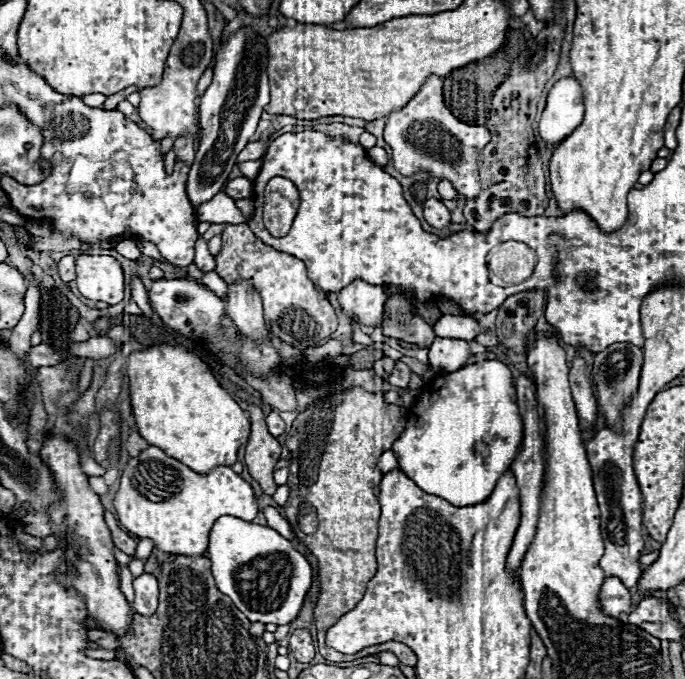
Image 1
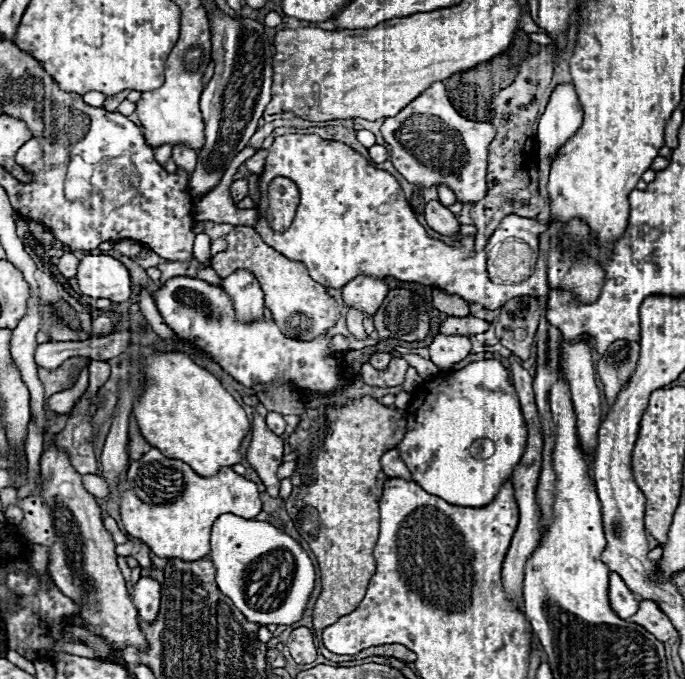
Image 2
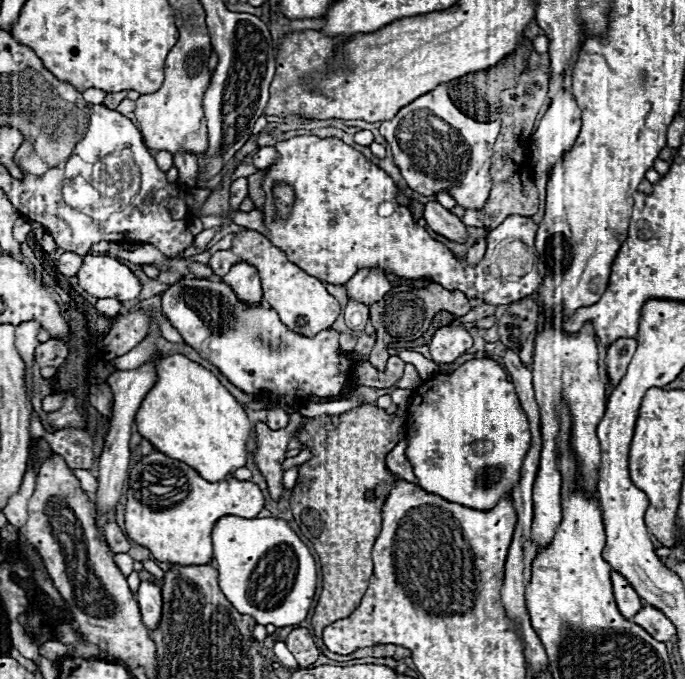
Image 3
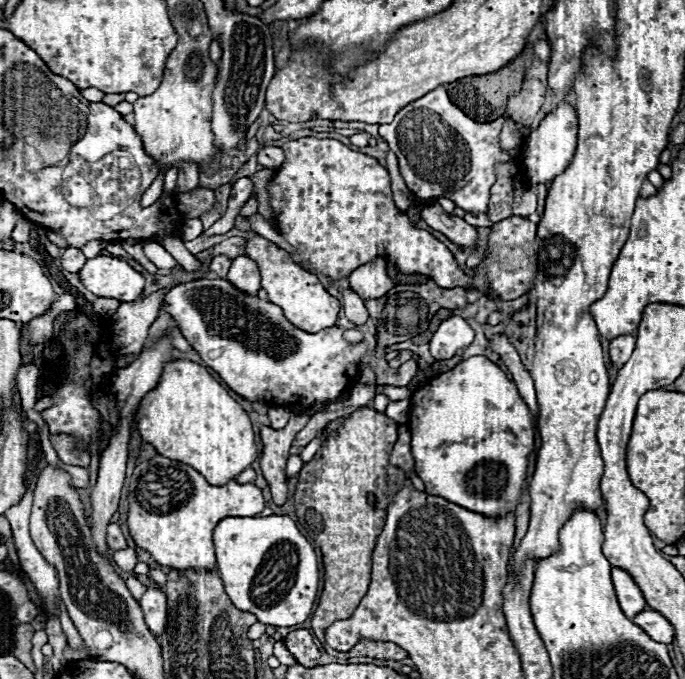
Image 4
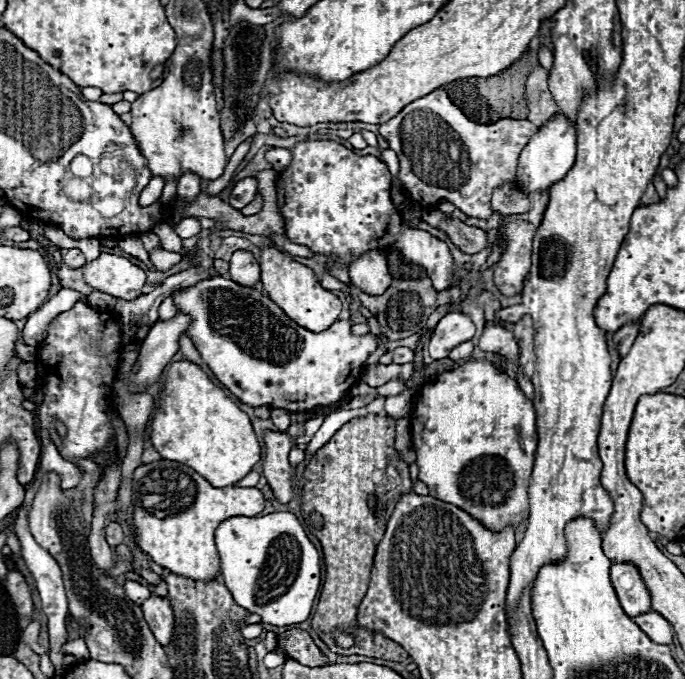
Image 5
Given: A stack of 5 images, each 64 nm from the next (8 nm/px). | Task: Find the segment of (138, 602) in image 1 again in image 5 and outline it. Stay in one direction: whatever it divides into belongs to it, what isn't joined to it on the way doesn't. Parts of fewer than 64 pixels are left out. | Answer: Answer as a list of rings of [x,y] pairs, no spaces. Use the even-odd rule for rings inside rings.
[[[150,594],[150,598],[146,598],[146,600],[142,602],[142,610],[144,610],[144,620],[148,622],[152,634],[156,636],[156,640],[158,640],[162,646],[166,646],[166,644],[170,642],[172,624],[174,624],[172,608],[170,608],[168,598]]]

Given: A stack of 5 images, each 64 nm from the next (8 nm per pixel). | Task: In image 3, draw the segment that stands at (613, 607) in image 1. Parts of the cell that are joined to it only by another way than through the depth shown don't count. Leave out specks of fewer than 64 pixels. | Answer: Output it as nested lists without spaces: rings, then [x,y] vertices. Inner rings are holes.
[[[612,570],[612,592],[616,606],[624,618],[630,620],[632,614],[636,614],[636,610],[642,608],[642,598],[634,592],[634,588],[626,582],[626,578],[614,570]]]

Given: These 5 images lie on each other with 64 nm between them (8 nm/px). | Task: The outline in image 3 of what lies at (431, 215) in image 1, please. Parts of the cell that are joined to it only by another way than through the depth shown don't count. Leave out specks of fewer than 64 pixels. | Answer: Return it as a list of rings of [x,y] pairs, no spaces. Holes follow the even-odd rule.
[[[436,200],[428,202],[426,210],[424,210],[424,218],[434,232],[438,232],[454,242],[466,242],[466,238],[468,238],[466,226],[460,222],[460,218],[456,214],[452,214],[444,206],[440,206],[440,202],[436,202]]]

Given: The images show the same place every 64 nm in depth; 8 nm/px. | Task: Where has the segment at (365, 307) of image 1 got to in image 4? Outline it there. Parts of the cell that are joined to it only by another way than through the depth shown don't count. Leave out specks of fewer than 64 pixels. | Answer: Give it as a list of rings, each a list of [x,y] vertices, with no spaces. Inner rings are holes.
[[[376,258],[364,266],[358,266],[348,280],[350,280],[350,288],[362,300],[382,298],[394,286],[394,282],[386,274],[386,262],[382,258]]]

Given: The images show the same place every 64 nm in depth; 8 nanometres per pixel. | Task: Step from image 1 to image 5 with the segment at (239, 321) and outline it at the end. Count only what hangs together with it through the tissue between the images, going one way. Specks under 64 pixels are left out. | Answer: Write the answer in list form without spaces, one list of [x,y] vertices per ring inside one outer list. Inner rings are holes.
[[[234,252],[230,258],[230,280],[238,282],[240,286],[256,286],[260,280],[260,266],[251,252]]]

